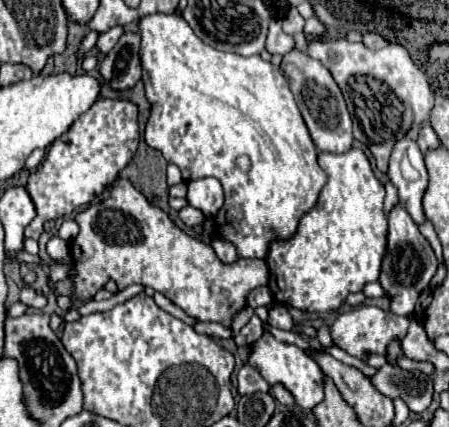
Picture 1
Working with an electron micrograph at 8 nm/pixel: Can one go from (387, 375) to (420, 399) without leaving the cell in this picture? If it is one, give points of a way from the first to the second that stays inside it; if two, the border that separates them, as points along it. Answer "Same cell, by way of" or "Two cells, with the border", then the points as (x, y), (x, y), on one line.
Same cell, by way of (402, 390)

